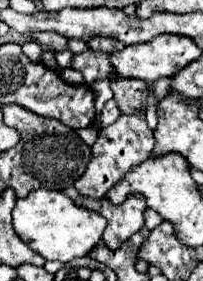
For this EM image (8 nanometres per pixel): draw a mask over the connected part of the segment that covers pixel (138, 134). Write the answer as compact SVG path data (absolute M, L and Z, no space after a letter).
M121 114L111 126L101 128L99 130L99 138L93 144L93 156L91 162L87 164L87 170L83 172L83 176L75 182L75 188L79 190L79 194L89 196L89 198L103 198L107 194L107 190L119 182L133 166L137 166L139 162L145 162L147 158L151 158L151 150L153 150L153 132L147 128L145 118L137 118L137 116L127 116Z

